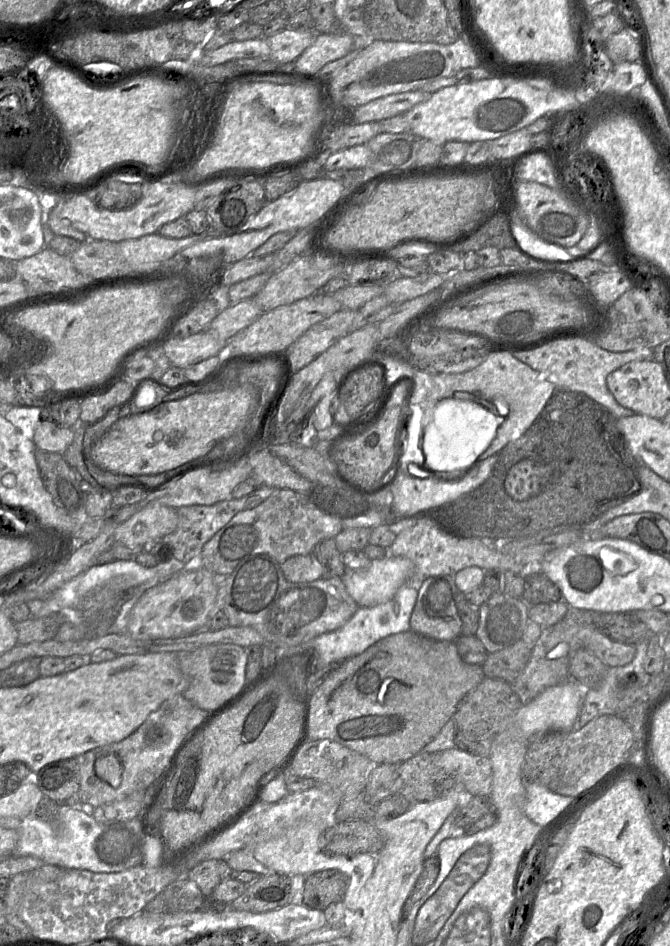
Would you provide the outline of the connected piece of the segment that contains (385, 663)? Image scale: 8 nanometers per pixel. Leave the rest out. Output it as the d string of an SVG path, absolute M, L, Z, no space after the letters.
M412 630L384 637L368 647L362 653L335 665L321 683L314 689L310 699L309 738L310 740L329 739L358 752L374 764L400 764L422 752L423 748L439 733L444 724L452 719L462 699L481 683L485 675L481 665L468 664L458 654L454 641L440 641Z

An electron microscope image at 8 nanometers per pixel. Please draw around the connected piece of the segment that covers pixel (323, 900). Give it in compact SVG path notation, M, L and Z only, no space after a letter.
M332 868L312 872L304 877L300 902L309 908L324 910L332 903L343 901L347 888L348 876L338 869Z

